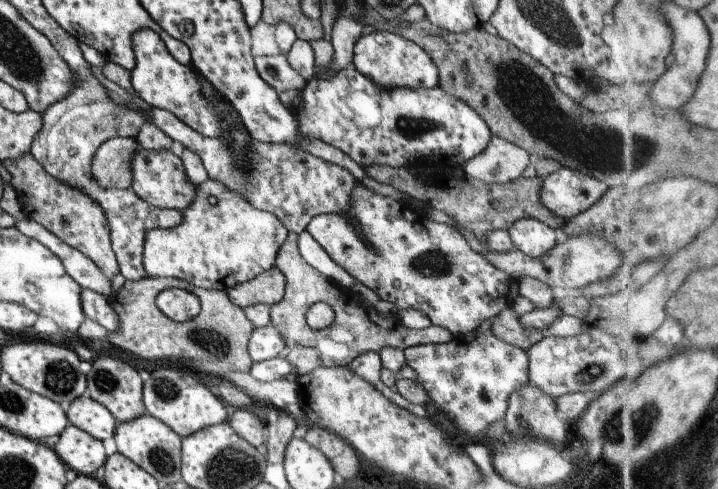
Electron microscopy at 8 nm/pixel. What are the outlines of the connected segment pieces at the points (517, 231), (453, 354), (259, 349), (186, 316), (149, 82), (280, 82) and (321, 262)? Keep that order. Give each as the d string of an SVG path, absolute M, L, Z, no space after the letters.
M523 218L508 230L516 249L533 259L540 258L556 246L556 232L536 219Z
M472 332L468 336L457 335L442 344L416 345L408 347L404 354L407 364L417 374L417 382L435 402L438 410L453 420L458 430L462 430L468 436L480 436L482 432L489 432L490 424L505 415L512 394L531 385L527 350L503 341L492 332L478 335L477 332Z
M272 324L255 328L249 338L249 353L253 362L265 361L281 356L285 353L285 349L283 336Z
M176 287L163 290L155 301L168 318L178 322L189 321L201 309L201 302L195 294Z
M140 29L132 35L132 44L136 57L136 66L131 70L131 85L136 94L148 106L164 109L176 115L185 125L193 128L205 137L221 138L229 135L234 126L238 126L238 118L230 114L222 114L218 118L216 108L212 110L212 102L203 94L203 89L196 78L192 65L180 64L166 48L164 41L150 29Z
M256 56L254 60L262 80L276 88L278 94L288 89L302 91L305 88L307 80L288 64L284 56Z
M303 230L298 235L298 249L302 258L327 276L330 281L336 282L342 288L353 288L353 276L338 266L307 230Z

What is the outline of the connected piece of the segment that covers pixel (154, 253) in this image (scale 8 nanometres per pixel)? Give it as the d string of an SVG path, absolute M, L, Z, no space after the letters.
M213 178L199 184L196 198L180 212L182 224L173 229L152 229L145 236L143 265L150 277L178 279L208 290L227 291L234 285L256 278L275 266L278 251L289 230L270 211L257 209L241 192L229 189Z

